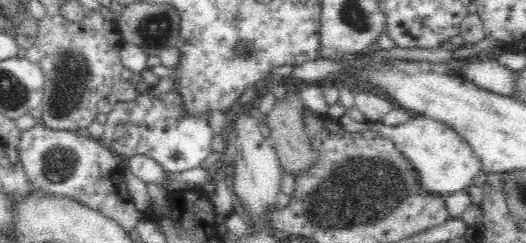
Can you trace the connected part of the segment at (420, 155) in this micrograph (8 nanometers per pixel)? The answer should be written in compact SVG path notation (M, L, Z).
M343 114L336 119L339 126L347 132L359 132L363 128L370 128L378 132L383 138L389 139L393 146L408 160L419 175L420 185L429 192L434 192L442 196L447 196L457 190L463 190L467 186L473 185L473 180L480 172L481 164L477 155L472 151L471 145L440 120L435 120L430 116L417 116L411 118L409 122L390 126L377 122L359 122Z

